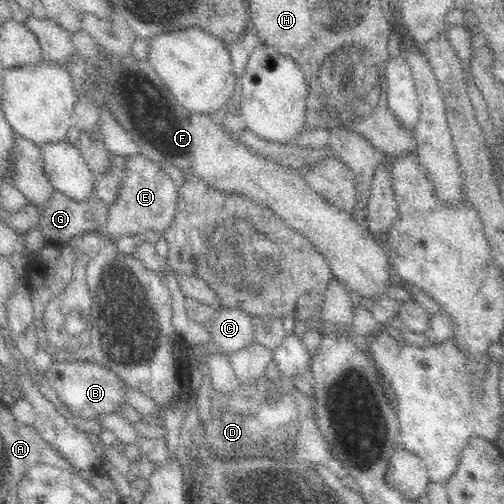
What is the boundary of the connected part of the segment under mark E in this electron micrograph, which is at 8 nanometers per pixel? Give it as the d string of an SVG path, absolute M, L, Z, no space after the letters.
M140 152L135 155L128 155L122 161L124 162L124 177L119 180L114 202L107 208L108 220L104 231L114 240L118 240L123 236L132 236L136 233L146 233L148 231L157 232L158 236L164 235L164 232L168 231L176 221L176 212L178 212L178 187L176 183L158 163L146 158Z

